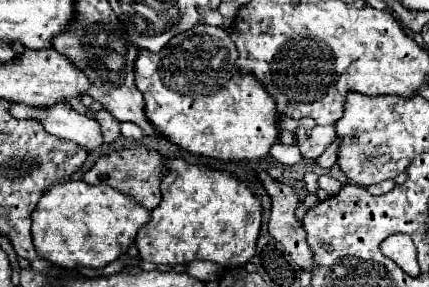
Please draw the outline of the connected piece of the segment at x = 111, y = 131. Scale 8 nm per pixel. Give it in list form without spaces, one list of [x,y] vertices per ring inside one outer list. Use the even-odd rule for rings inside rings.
[[[99,109],[95,113],[95,119],[101,123],[105,143],[113,143],[117,137],[121,137],[121,123],[117,119],[113,119],[113,115],[109,115],[107,109]]]

